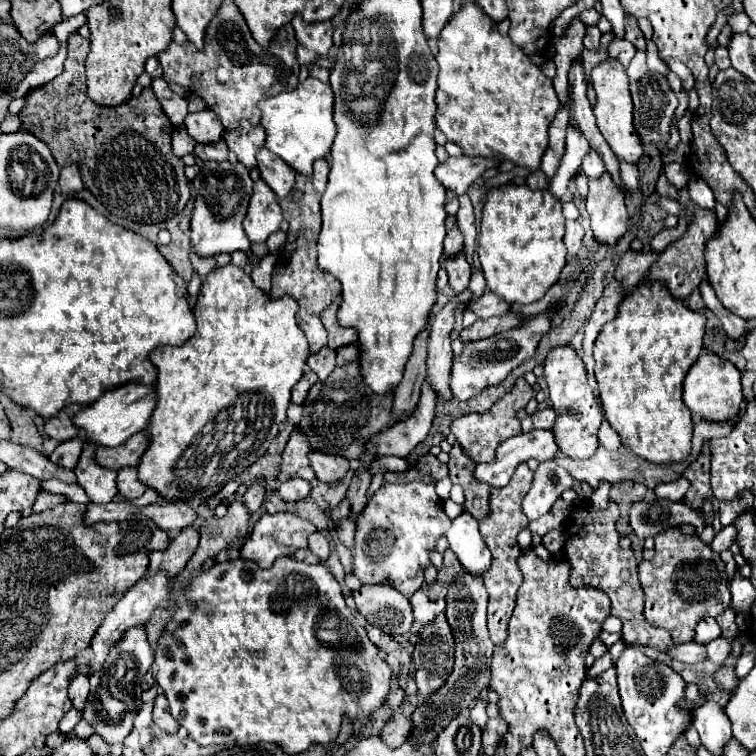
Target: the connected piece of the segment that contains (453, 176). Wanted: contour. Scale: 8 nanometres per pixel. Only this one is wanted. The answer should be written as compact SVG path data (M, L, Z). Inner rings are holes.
M450 157L448 161L440 163L436 169L436 179L444 185L446 191L452 191L454 195L464 195L468 187L482 175L484 169L490 167L488 159L476 159L476 157Z

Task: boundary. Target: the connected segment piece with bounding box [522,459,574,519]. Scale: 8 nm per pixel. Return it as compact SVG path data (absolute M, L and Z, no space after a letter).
M554 459L540 463L538 469L534 471L534 483L532 483L530 491L526 493L526 497L524 497L524 501L522 501L522 511L524 511L524 515L526 515L528 519L538 519L538 517L550 513L554 501L556 501L566 489L570 489L570 487L574 487L574 479L572 479L572 477L568 475L568 471L564 471Z

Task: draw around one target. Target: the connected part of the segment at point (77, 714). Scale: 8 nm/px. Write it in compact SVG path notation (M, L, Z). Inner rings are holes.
M72 708L59 722L59 730L63 734L67 734L74 729L82 718L82 711Z

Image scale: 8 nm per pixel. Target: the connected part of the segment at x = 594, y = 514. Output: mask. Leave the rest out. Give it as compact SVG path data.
M610 501L608 509L592 509L592 507L574 507L574 513L572 513L572 519L574 519L574 531L572 535L574 537L568 537L566 543L564 543L564 549L562 549L562 555L564 559L570 563L570 585L572 587L596 587L600 591L604 591L610 601L612 601L612 615L618 617L624 627L622 627L622 637L624 641L628 643L644 643L644 645L652 645L652 647L668 647L672 645L672 639L668 635L668 631L660 629L660 627L652 627L646 619L644 619L644 613L642 613L642 587L638 583L638 559L634 555L634 551L624 551L620 549L618 545L618 531L616 531L616 521L620 517L620 507Z

